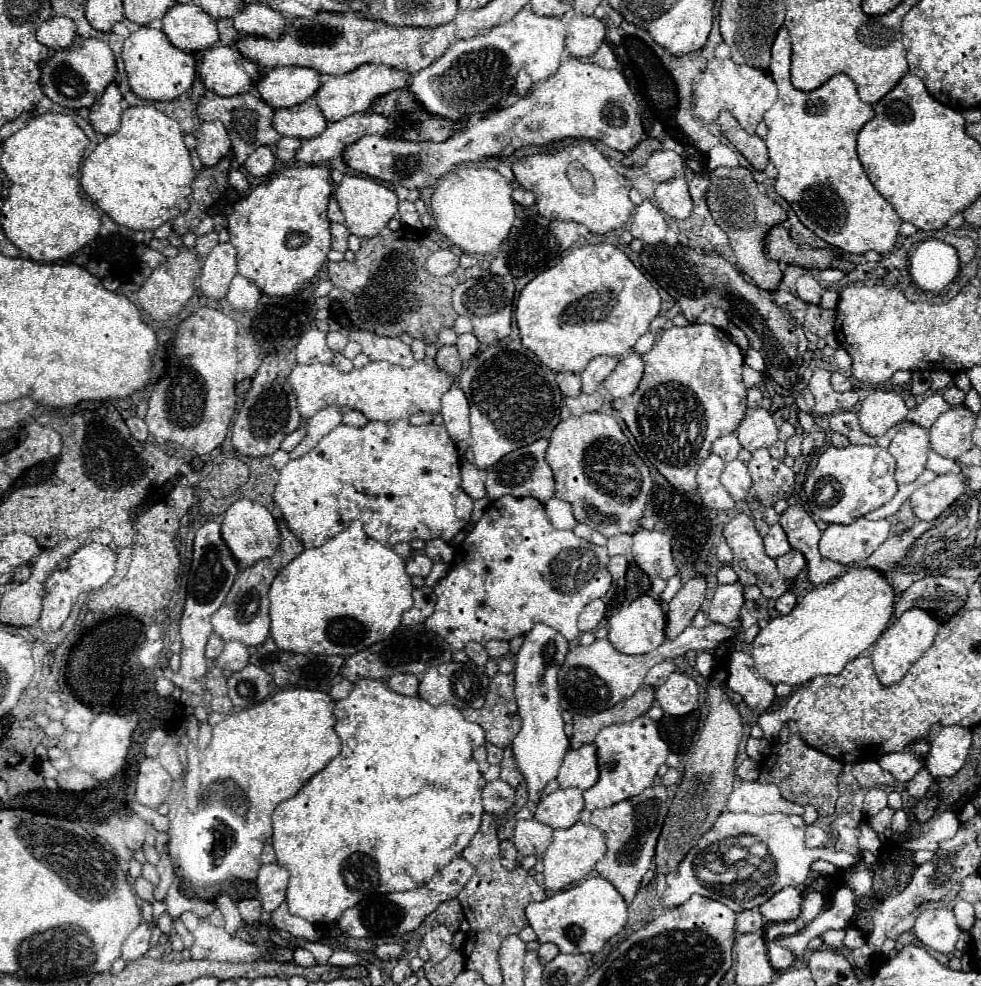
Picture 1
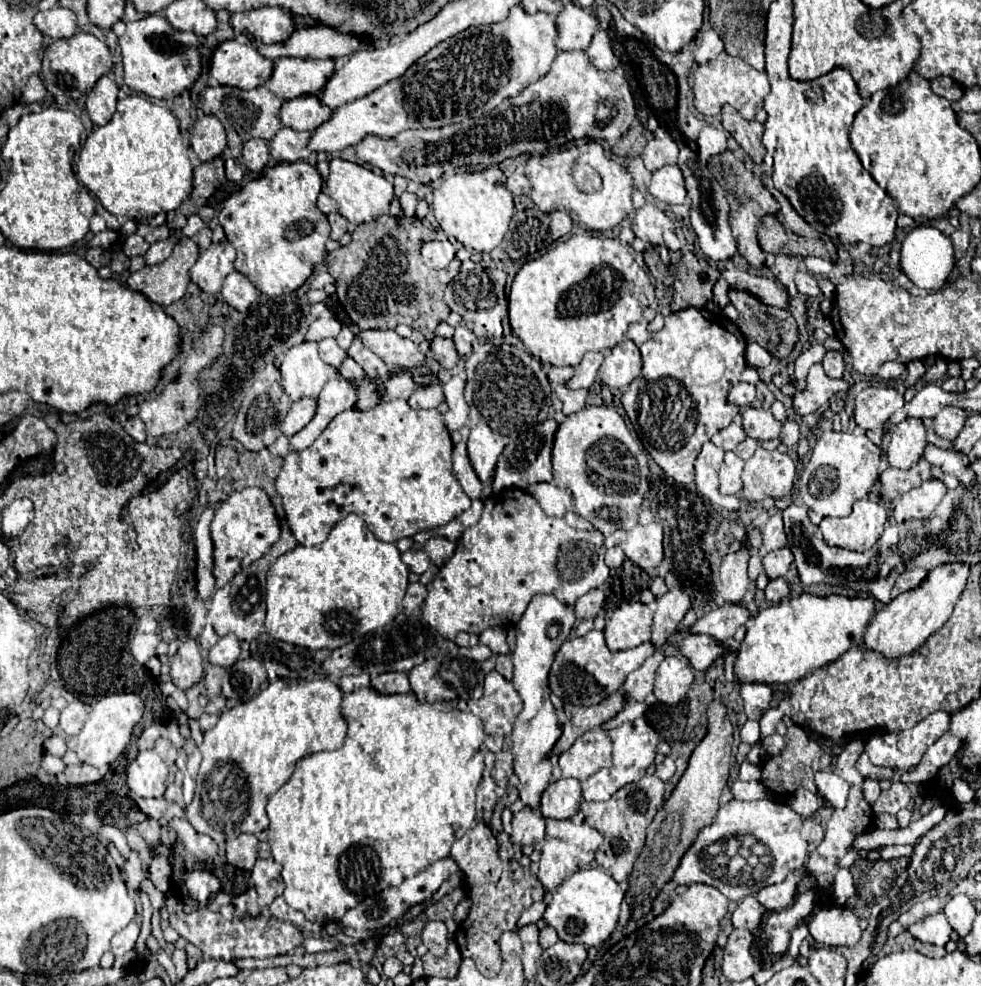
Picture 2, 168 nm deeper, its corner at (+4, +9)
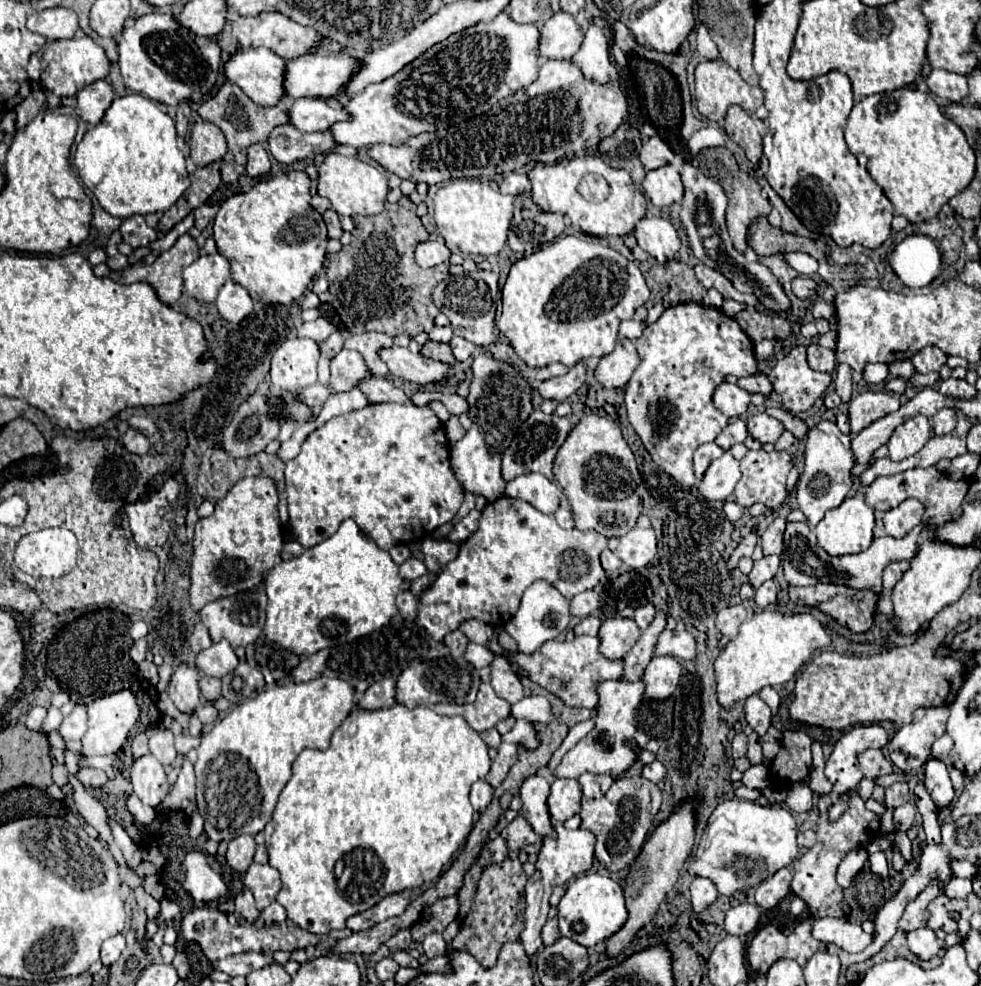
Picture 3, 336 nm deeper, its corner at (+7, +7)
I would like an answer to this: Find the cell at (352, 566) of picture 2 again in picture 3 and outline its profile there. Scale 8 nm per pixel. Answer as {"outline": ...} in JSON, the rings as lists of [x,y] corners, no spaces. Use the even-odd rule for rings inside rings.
{"outline":[[[345,520],[327,540],[305,550],[299,558],[285,560],[267,572],[265,592],[269,602],[263,632],[267,640],[299,656],[309,656],[335,644],[353,642],[363,634],[379,630],[397,614],[395,596],[401,592],[401,584],[403,580],[399,576],[399,568],[391,560],[389,552],[381,550],[371,538],[367,538],[353,520]]]}

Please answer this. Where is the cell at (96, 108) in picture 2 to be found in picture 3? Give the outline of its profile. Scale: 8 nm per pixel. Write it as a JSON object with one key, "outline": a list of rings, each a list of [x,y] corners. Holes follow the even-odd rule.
{"outline":[[[97,80],[91,86],[85,86],[77,94],[77,106],[79,106],[79,118],[91,126],[99,124],[105,110],[113,102],[115,94],[109,82]]]}

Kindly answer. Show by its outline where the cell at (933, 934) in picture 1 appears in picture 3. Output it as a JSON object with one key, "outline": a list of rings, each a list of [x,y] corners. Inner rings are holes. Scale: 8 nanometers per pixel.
{"outline":[[[919,928],[913,932],[907,932],[907,944],[909,950],[919,958],[919,960],[931,960],[939,952],[939,942],[937,936],[931,928]]]}

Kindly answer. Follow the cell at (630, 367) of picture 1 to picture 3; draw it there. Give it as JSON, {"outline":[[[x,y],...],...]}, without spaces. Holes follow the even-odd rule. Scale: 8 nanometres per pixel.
{"outline":[[[619,338],[615,350],[603,356],[595,368],[595,378],[607,388],[623,388],[635,368],[639,366],[641,358],[631,340]]]}

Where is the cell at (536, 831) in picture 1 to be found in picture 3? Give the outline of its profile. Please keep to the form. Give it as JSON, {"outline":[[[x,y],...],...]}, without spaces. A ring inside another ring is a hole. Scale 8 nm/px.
{"outline":[[[517,816],[507,828],[505,828],[505,838],[509,850],[521,850],[527,844],[537,844],[539,836],[533,832],[529,822],[523,816]]]}

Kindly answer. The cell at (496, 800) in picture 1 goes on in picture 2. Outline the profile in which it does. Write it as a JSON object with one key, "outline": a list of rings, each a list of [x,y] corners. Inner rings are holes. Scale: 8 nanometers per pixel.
{"outline":[[[486,774],[476,790],[476,806],[482,808],[482,810],[490,810],[494,808],[498,802],[498,796],[496,796],[496,784],[492,780],[490,774]]]}

